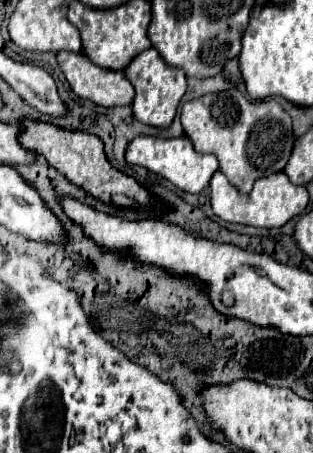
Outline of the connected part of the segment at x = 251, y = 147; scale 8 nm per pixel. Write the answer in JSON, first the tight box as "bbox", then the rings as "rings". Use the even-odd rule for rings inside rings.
{"bbox":[180,87,294,193],"rings":[[[236,87],[184,103],[180,121],[194,149],[216,155],[220,171],[240,193],[248,193],[256,179],[282,171],[294,145],[292,119],[276,101],[250,101]]]}

